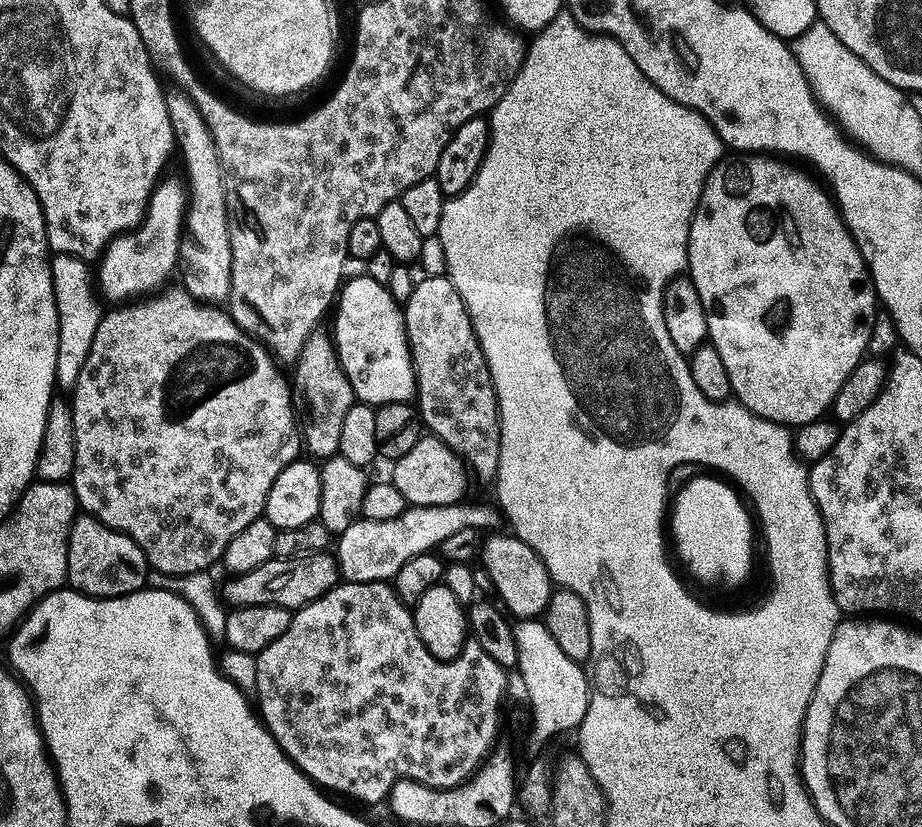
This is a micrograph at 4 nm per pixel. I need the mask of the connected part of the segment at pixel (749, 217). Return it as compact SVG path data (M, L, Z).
M736 154L731 158L721 162L708 176L700 199L700 209L692 219L688 272L692 285L698 294L702 294L702 306L706 306L708 315L708 339L718 354L722 354L722 362L730 374L733 397L758 418L783 424L789 430L797 430L816 420L825 419L831 413L832 404L838 398L838 390L846 386L846 378L850 378L850 374L854 374L854 370L858 370L858 366L869 355L872 327L876 324L876 308L878 312L876 286L850 230L844 225L844 217L840 215L835 199L815 175L807 176L799 172L804 170L772 154Z

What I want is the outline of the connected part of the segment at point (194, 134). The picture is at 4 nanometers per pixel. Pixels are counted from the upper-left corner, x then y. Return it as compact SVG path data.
M179 90L169 91L167 97L178 152L179 155L184 155L184 168L188 171L186 188L190 193L178 265L182 276L184 272L182 284L200 303L220 306L231 297L234 270L234 254L230 242L230 192L226 187L224 163L221 162L218 146L192 99Z

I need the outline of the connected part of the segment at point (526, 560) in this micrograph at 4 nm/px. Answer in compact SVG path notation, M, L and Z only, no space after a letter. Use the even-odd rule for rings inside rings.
M498 534L489 535L487 537L489 540L483 541L482 561L484 560L484 568L488 571L489 582L496 587L496 592L500 595L499 603L517 621L540 620L552 601L554 591L552 575L546 570L540 555L529 544L522 542L514 534L496 535Z

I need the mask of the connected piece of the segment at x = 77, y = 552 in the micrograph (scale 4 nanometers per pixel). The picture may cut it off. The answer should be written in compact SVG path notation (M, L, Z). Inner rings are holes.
M82 514L71 528L67 572L68 584L73 591L97 600L113 600L143 591L149 585L147 582L152 575L152 567L148 555L128 535Z

